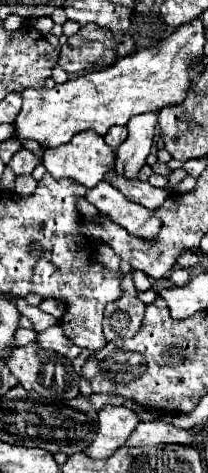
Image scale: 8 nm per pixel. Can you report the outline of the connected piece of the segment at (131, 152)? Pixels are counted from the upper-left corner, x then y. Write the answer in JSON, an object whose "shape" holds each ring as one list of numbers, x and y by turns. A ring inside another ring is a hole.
{"shape":[[155,110,155,112,139,114,129,120,129,124,127,124,129,136,117,148,115,170,119,174,123,174,127,178,137,178,137,172,141,170,141,166,145,164,145,160,151,152,157,118,159,118,159,112]]}

